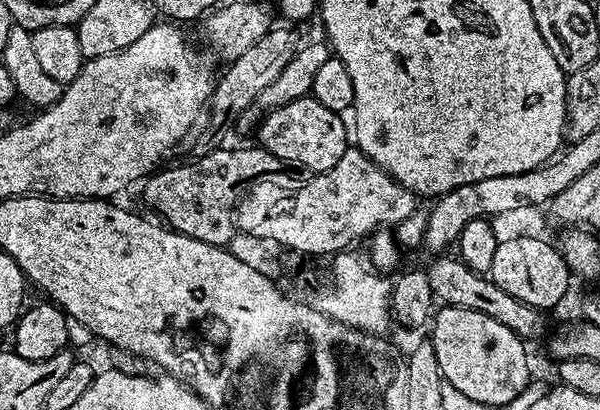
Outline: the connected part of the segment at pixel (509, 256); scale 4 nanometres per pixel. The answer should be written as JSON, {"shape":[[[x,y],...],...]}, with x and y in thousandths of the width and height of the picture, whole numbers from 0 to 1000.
{"shape":[[[860,573],[855,583],[835,580],[823,607],[823,646],[817,676],[830,705],[843,705],[850,724],[863,724],[867,739],[885,749],[915,754],[927,749],[947,710],[950,663],[940,624],[925,600],[907,583],[892,583],[887,573]]]}

